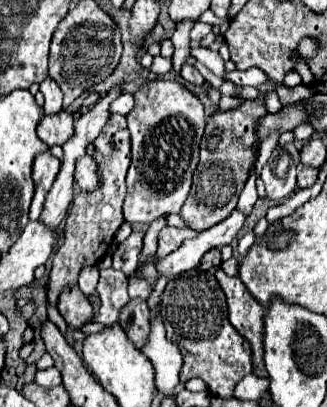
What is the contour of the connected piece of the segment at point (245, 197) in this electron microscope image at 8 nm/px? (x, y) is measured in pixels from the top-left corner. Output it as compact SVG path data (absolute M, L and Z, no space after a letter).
M252 167L250 169L250 177L248 177L248 181L246 181L244 189L242 189L240 201L238 201L238 209L246 211L246 215L248 215L256 201L258 201L258 193L256 193L256 169Z

